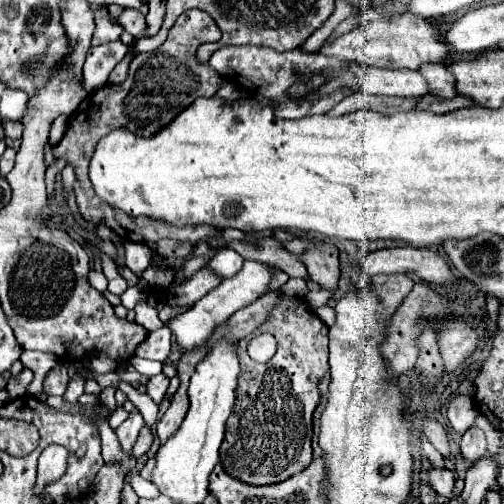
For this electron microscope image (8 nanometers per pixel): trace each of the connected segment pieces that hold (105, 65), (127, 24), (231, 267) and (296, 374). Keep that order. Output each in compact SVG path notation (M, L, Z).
M112 41L108 45L100 45L100 47L92 47L88 51L86 63L84 63L84 89L88 93L96 91L102 83L108 83L108 75L110 71L116 67L118 61L124 59L128 51L128 45L120 43L120 41Z
M126 7L116 21L120 21L120 25L124 27L124 31L128 31L130 35L142 35L146 31L144 15L140 11L136 11L136 9Z
M220 249L214 259L208 263L222 279L236 275L242 269L244 259L234 249Z
M282 297L280 303L270 311L270 319L254 331L254 335L272 333L278 341L276 355L268 363L256 363L248 357L246 345L252 337L244 337L238 341L238 357L240 357L240 379L236 387L236 401L230 419L226 421L226 437L220 447L220 461L224 471L242 481L254 485L272 485L282 483L306 469L312 461L312 413L320 403L318 383L328 373L328 327L318 319L318 315L310 309L306 299L302 297Z

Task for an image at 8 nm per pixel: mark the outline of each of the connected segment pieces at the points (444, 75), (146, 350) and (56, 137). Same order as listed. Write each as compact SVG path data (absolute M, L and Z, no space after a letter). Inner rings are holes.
M426 63L426 65L420 67L420 73L428 79L432 95L438 95L438 97L444 97L444 99L452 99L454 95L458 95L456 93L456 79L448 71L446 65Z
M162 327L158 331L152 331L136 349L138 357L146 357L146 359L154 359L154 361L166 361L170 355L170 341L172 333L168 327Z
M58 117L58 119L54 121L54 125L52 125L52 129L50 129L52 143L58 143L58 141L62 139L62 135L64 135L66 127L68 127L68 117Z

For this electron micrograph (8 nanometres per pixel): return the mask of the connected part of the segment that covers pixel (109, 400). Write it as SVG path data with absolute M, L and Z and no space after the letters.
M107 387L102 390L100 394L100 402L109 410L114 411L117 408L117 402L115 399L115 389Z

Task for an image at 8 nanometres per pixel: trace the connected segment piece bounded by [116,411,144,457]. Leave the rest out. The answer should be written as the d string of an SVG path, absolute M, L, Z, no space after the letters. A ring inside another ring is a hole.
M134 411L134 413L130 413L128 421L124 421L116 429L116 435L118 435L118 441L120 441L120 447L122 447L124 455L132 457L132 447L134 447L134 443L138 439L138 433L140 433L142 425L144 425L144 419L142 419L140 411Z

